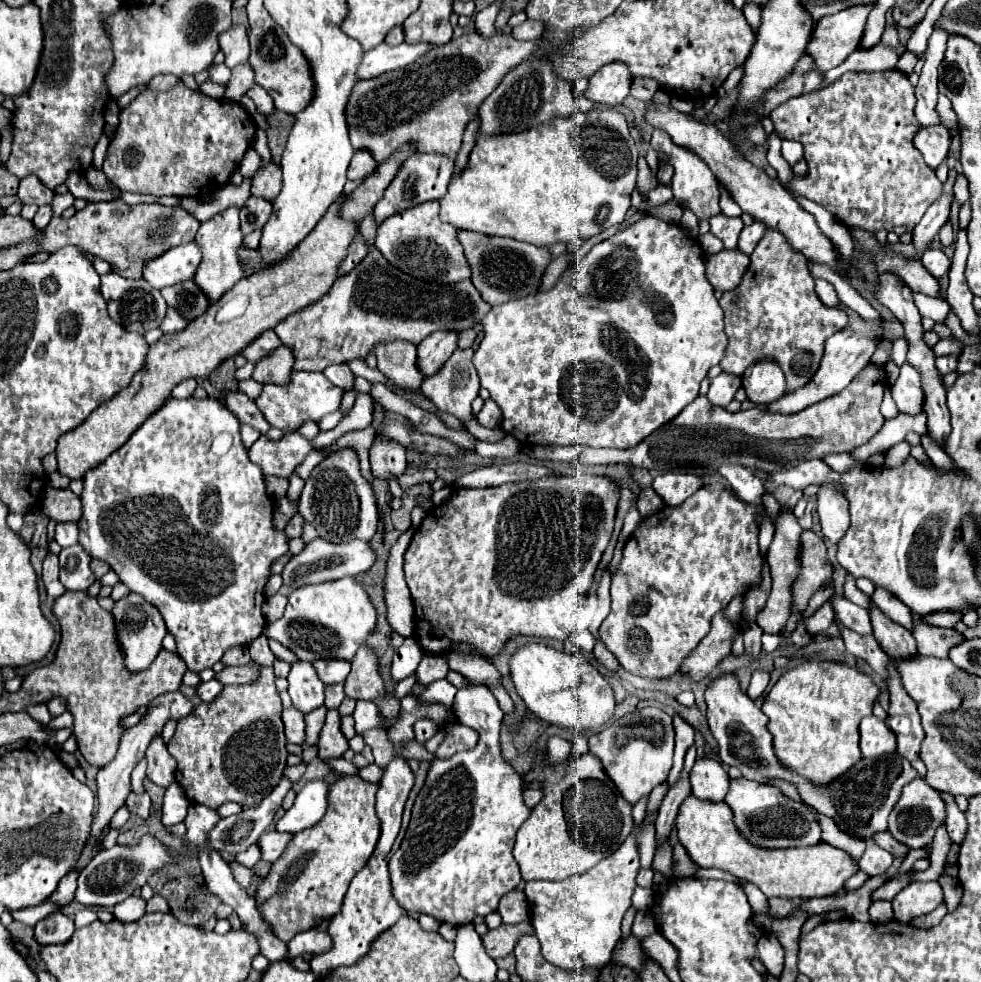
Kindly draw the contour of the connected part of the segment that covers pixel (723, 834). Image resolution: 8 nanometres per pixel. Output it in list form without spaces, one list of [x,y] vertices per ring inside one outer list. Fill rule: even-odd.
[[[688,796],[676,816],[676,830],[688,856],[702,868],[720,868],[736,878],[750,880],[768,898],[820,898],[832,896],[842,890],[844,882],[852,878],[860,868],[852,856],[826,842],[806,848],[782,848],[766,850],[748,844],[732,824],[732,810],[726,802],[708,802],[696,796]]]

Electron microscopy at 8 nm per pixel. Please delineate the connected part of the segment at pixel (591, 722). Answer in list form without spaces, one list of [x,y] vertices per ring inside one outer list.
[[[538,642],[522,644],[510,656],[510,676],[512,676],[512,682],[516,686],[516,692],[524,700],[526,708],[532,710],[534,714],[538,714],[540,718],[556,724],[556,726],[570,726],[578,732],[598,732],[612,718],[612,712],[614,712],[612,688],[606,682],[606,678],[582,656],[560,652],[552,646],[538,644]]]

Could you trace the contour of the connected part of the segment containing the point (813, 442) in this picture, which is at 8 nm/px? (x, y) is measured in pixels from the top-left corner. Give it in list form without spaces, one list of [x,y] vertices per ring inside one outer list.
[[[870,364],[866,366],[848,388],[836,396],[822,400],[792,416],[776,416],[762,408],[750,408],[740,412],[728,412],[708,402],[706,396],[698,396],[672,424],[664,424],[660,432],[652,432],[644,444],[636,448],[620,450],[596,450],[592,446],[580,446],[580,460],[586,464],[628,464],[646,470],[670,472],[674,468],[692,466],[702,470],[716,470],[722,464],[740,464],[756,472],[778,472],[796,468],[800,462],[824,458],[828,454],[852,452],[866,444],[882,426],[884,416],[880,412],[884,388],[880,372]]]

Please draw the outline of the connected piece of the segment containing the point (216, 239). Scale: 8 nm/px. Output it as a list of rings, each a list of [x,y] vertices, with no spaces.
[[[236,206],[226,208],[224,212],[216,214],[208,222],[202,222],[200,228],[198,228],[198,234],[196,234],[196,244],[202,250],[202,260],[200,260],[200,266],[194,274],[194,280],[196,280],[198,288],[202,292],[206,292],[206,296],[212,302],[216,302],[222,294],[226,294],[244,276],[244,272],[240,270],[238,256],[236,256],[236,248],[242,242],[238,212],[240,212],[240,208],[236,208]]]

